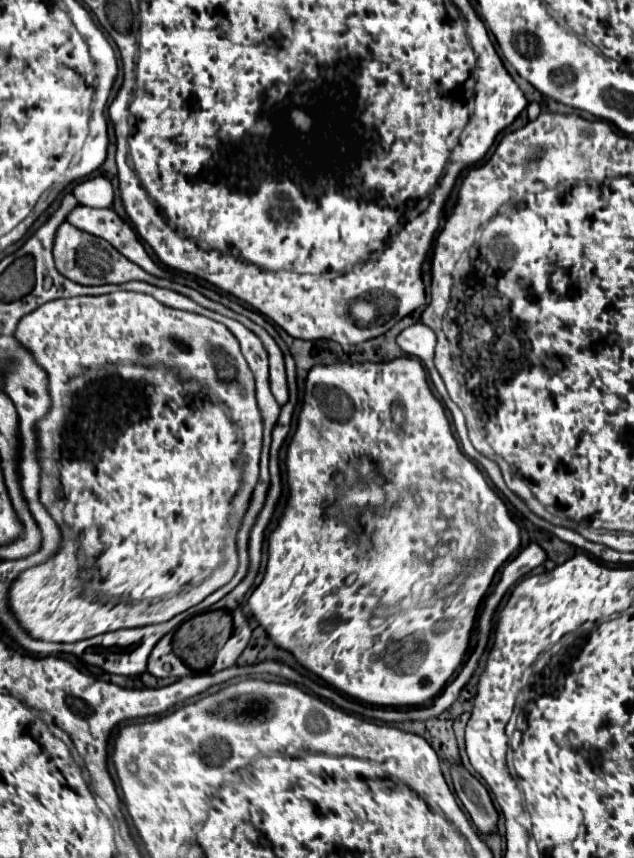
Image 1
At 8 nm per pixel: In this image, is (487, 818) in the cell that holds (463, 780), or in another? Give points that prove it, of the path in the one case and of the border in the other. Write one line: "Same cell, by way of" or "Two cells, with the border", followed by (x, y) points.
Same cell, by way of (481, 810)

